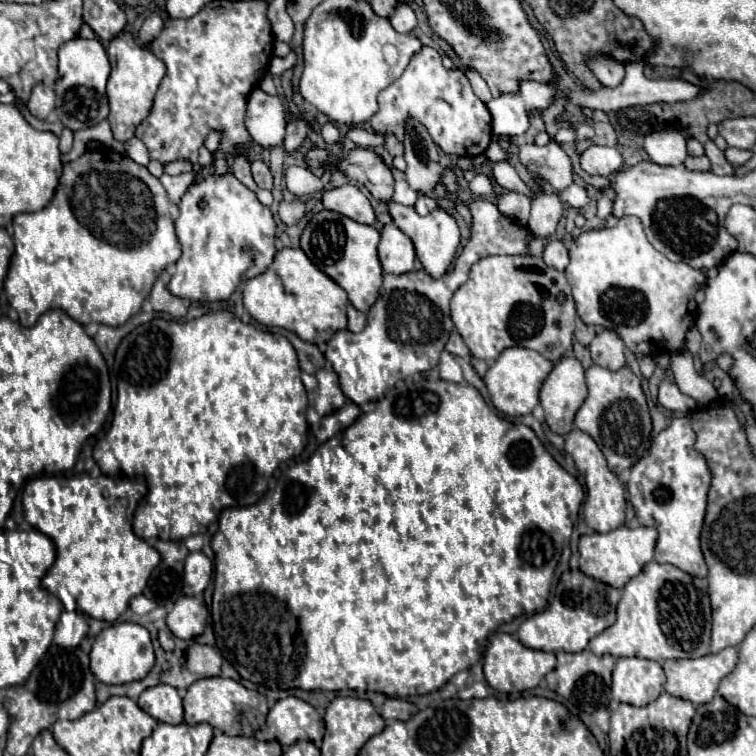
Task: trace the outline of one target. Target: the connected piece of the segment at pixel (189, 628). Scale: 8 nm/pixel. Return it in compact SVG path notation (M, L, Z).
M181 597L167 615L167 627L175 637L191 641L203 633L207 613L207 607L197 597Z

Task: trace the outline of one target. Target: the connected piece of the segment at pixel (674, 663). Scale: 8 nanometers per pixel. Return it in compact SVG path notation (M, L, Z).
M725 647L721 653L711 653L705 657L697 657L697 659L669 659L663 663L665 675L667 675L667 683L665 683L665 691L687 699L695 705L701 703L709 703L719 687L719 681L729 675L737 665L737 649L735 647Z

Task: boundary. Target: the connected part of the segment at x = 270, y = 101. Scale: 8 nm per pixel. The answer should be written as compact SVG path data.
M259 87L253 89L247 101L245 127L253 141L265 149L283 147L285 111L279 97L271 97Z

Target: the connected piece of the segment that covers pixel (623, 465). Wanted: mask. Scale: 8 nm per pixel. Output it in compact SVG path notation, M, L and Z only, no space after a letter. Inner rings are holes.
M591 365L585 371L589 395L575 413L573 425L593 437L597 447L603 451L609 469L613 473L621 473L631 469L649 449L651 445L651 413L647 405L647 397L641 389L641 379L631 371L631 367L621 367L619 371L611 371L599 365Z

